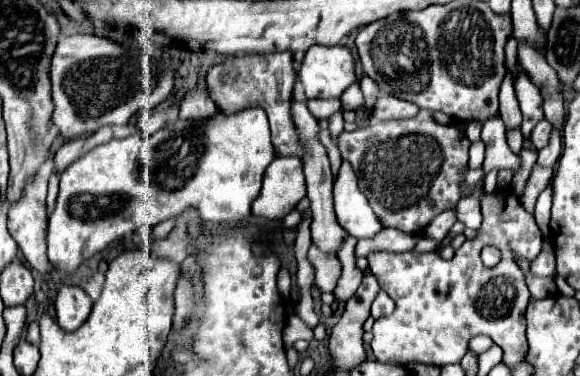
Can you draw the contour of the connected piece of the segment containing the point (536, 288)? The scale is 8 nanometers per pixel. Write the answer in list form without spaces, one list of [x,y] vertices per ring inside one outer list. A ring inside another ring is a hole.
[[[522,261],[520,267],[522,271],[526,273],[526,283],[528,283],[528,289],[532,293],[532,299],[546,299],[546,297],[554,297],[558,293],[556,289],[556,283],[554,283],[554,277],[532,277],[530,271],[528,271],[528,261]]]

